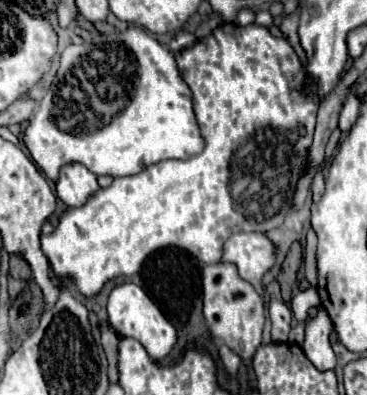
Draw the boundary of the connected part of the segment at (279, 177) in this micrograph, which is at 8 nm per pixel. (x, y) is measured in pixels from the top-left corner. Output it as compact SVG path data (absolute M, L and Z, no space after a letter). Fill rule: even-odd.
M221 24L217 26L207 38L197 40L195 46L185 48L181 52L175 52L175 62L177 62L177 70L181 74L181 78L185 80L185 84L189 86L189 90L193 92L193 110L195 110L195 118L201 130L201 136L205 140L205 148L201 154L189 158L189 160L173 160L171 170L143 170L135 176L123 176L123 178L115 178L113 184L109 188L101 188L95 196L89 198L89 202L81 208L67 208L61 218L57 228L47 234L41 236L41 248L43 254L47 256L53 274L55 274L55 286L59 290L69 290L73 288L77 294L85 296L85 298L95 298L101 294L101 290L105 288L105 284L113 278L129 278L133 274L137 274L137 270L141 268L143 260L159 250L159 248L167 248L167 246L177 246L183 248L187 252L191 252L197 260L205 262L205 264L215 264L221 258L221 246L223 242L235 234L235 232L269 232L273 228L277 228L287 212L291 210L291 198L295 192L295 184L303 172L303 168L307 166L307 150L311 146L311 138L313 138L313 128L315 128L315 116L317 116L317 108L319 108L319 100L315 96L313 86L309 86L309 96L301 92L301 86L305 82L305 74L303 74L303 64L299 60L299 56L295 54L295 50L289 46L287 40L283 38L275 38L269 34L269 30L265 26L259 24L249 24L249 26L239 26L239 24ZM231 184L237 184L237 198L231 196Z

